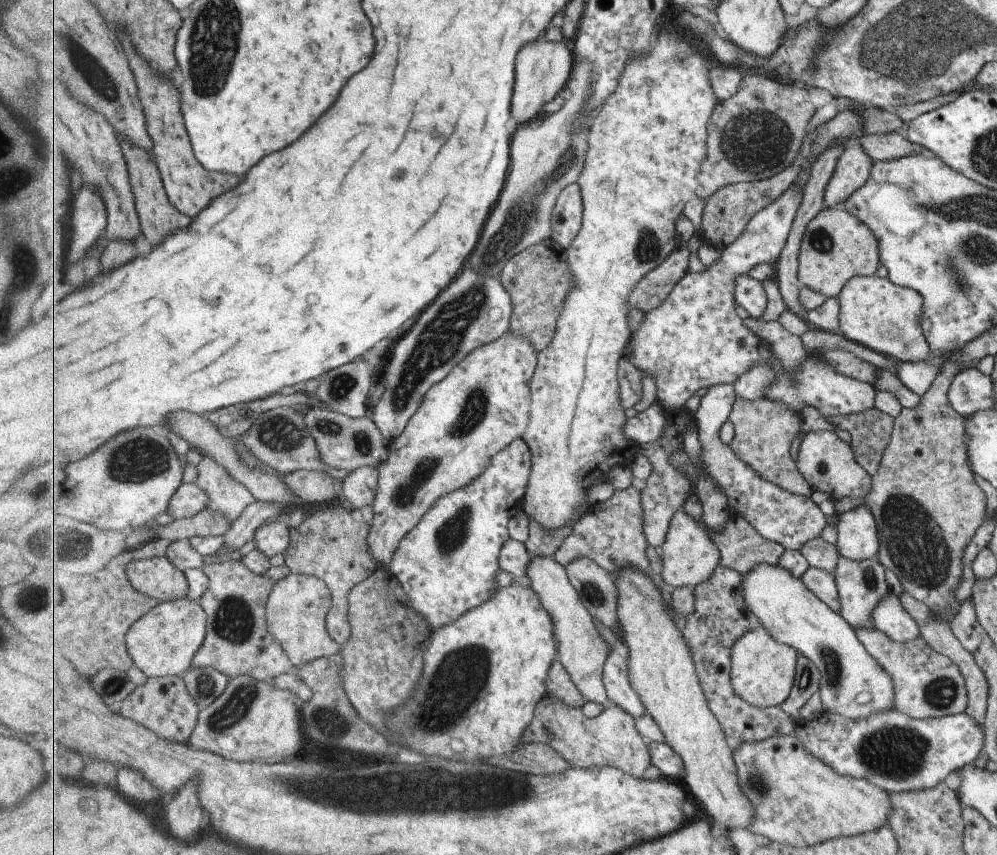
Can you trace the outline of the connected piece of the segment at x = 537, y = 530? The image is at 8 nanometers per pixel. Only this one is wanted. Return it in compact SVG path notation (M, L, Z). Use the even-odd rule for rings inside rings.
M530 519L530 535L524 545L533 557L537 555L553 557L570 538L577 523L577 521L573 521L562 529L552 531L542 527L537 519Z

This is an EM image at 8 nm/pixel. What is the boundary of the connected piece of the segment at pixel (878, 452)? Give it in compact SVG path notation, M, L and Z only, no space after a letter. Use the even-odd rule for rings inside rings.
M874 406L862 413L826 418L834 428L851 434L855 462L873 476L892 431L892 418Z

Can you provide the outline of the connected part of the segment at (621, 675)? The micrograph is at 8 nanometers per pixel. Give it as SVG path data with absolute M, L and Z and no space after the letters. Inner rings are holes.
M599 619L595 622L610 648L604 666L604 683L608 692L609 703L617 703L620 707L629 711L637 720L647 712L630 679L628 663L630 648L621 637L619 630L610 629Z

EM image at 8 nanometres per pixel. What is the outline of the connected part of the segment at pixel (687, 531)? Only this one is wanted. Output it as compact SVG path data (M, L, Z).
M681 509L672 518L670 532L667 533L666 541L663 542L661 575L667 584L674 588L694 588L701 583L707 582L722 561L722 554L714 539L706 530L705 522L694 519L691 514Z

